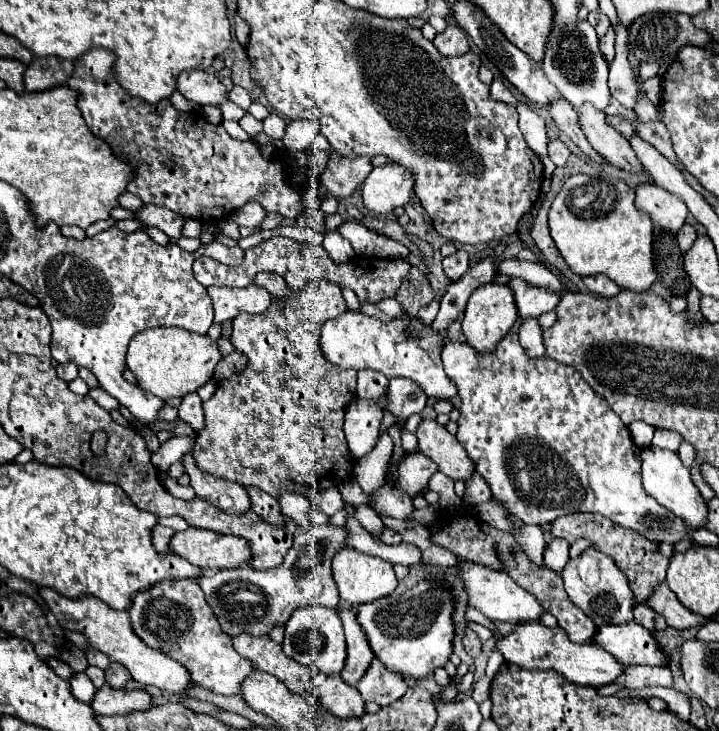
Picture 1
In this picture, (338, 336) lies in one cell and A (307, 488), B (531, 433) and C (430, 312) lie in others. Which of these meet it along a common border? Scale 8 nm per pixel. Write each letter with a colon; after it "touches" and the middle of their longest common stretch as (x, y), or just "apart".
A: touches (323, 351)
B: touches (446, 372)
C: touches (421, 321)

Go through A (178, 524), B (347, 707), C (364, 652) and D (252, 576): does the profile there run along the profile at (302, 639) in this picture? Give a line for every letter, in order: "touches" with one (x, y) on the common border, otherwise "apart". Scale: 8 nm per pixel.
A: apart
B: touches (326, 674)
C: touches (344, 637)
D: touches (310, 604)

